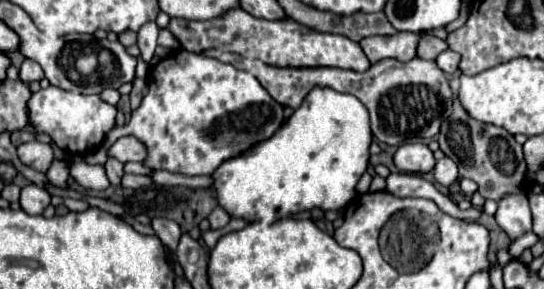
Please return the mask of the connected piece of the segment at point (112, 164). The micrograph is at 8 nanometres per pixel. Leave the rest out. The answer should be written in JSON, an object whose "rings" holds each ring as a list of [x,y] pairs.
{"rings":[[[109,158],[107,164],[105,164],[105,170],[107,170],[107,178],[111,180],[113,186],[119,186],[121,184],[121,178],[123,178],[123,164],[115,158]]]}

